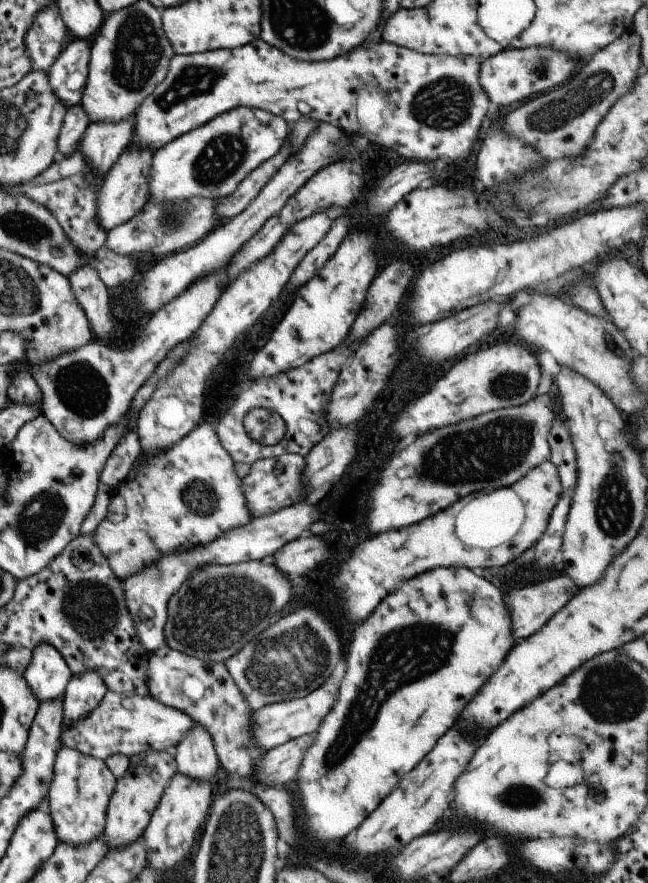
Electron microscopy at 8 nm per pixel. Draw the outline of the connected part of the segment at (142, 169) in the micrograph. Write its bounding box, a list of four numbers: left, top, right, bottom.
[96,144,156,231]

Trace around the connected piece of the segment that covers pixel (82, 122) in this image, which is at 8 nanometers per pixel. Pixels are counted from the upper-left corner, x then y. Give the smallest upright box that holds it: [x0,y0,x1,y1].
[56,104,90,158]

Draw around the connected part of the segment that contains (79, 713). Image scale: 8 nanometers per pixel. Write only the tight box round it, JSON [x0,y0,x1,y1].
[61,670,108,726]

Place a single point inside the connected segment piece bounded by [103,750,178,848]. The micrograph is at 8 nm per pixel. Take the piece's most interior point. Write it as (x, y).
(136, 795)

